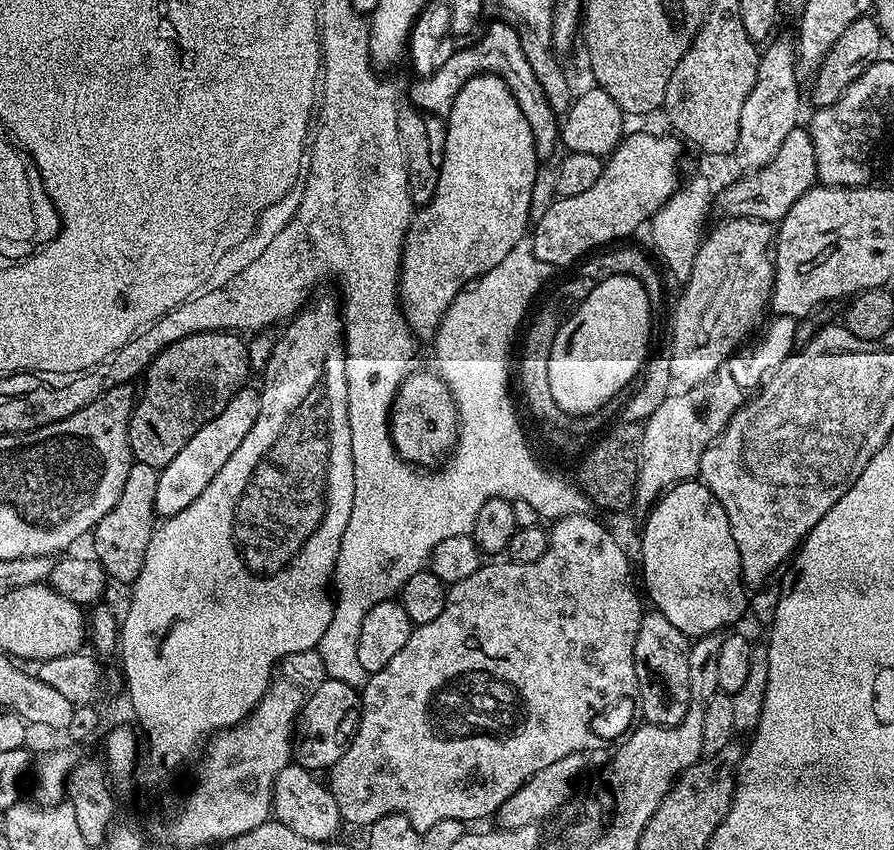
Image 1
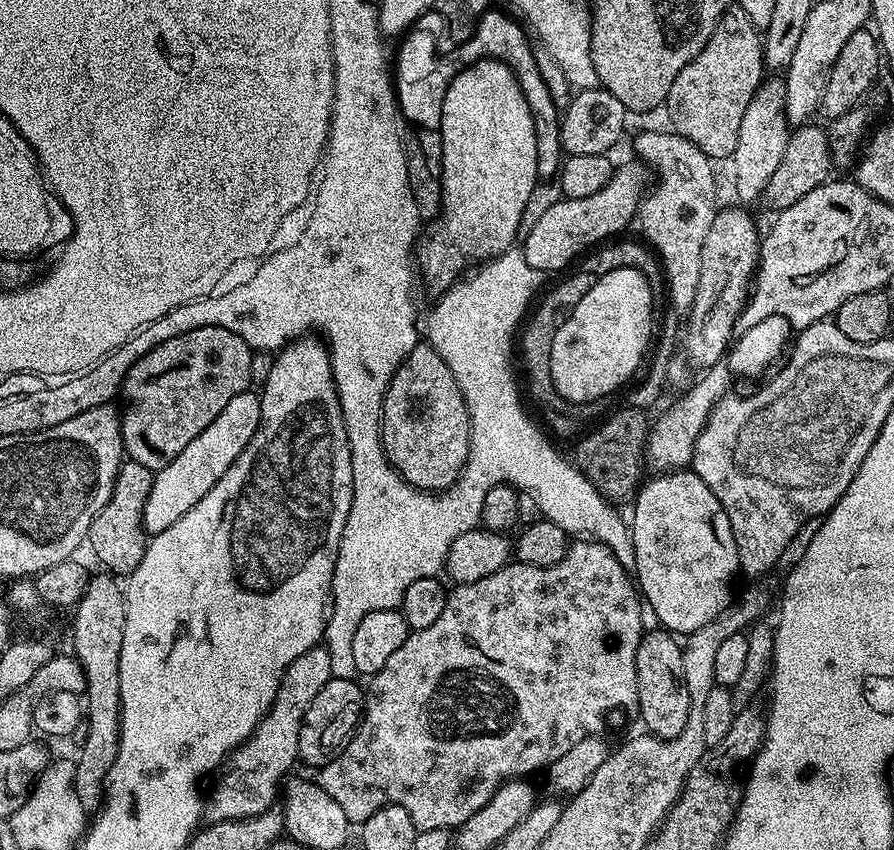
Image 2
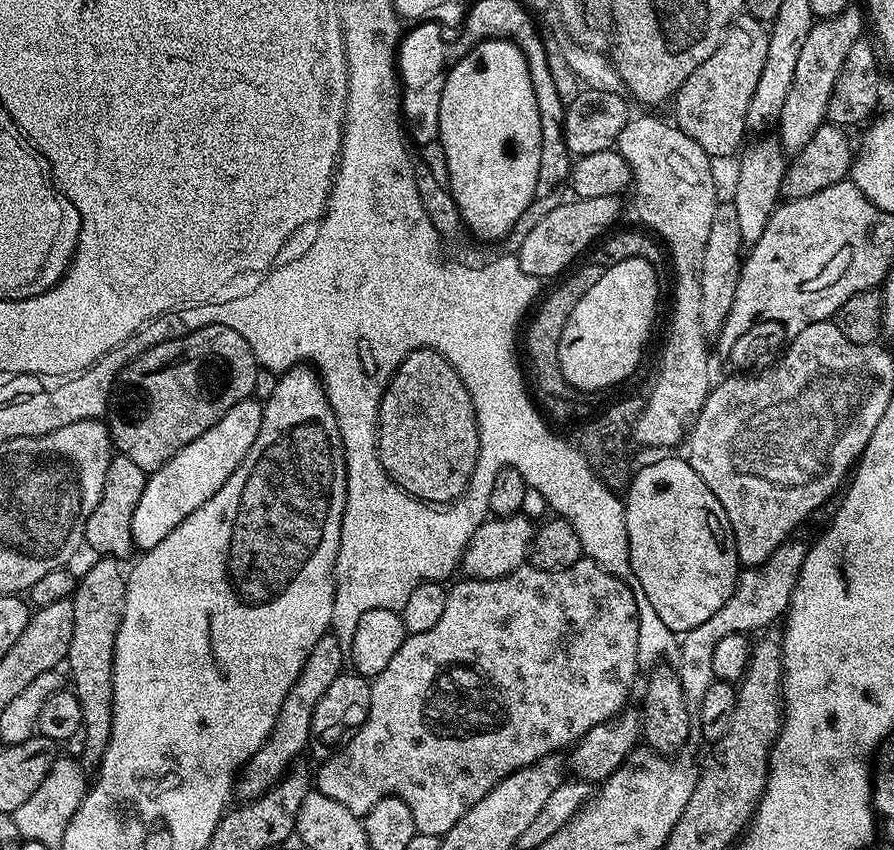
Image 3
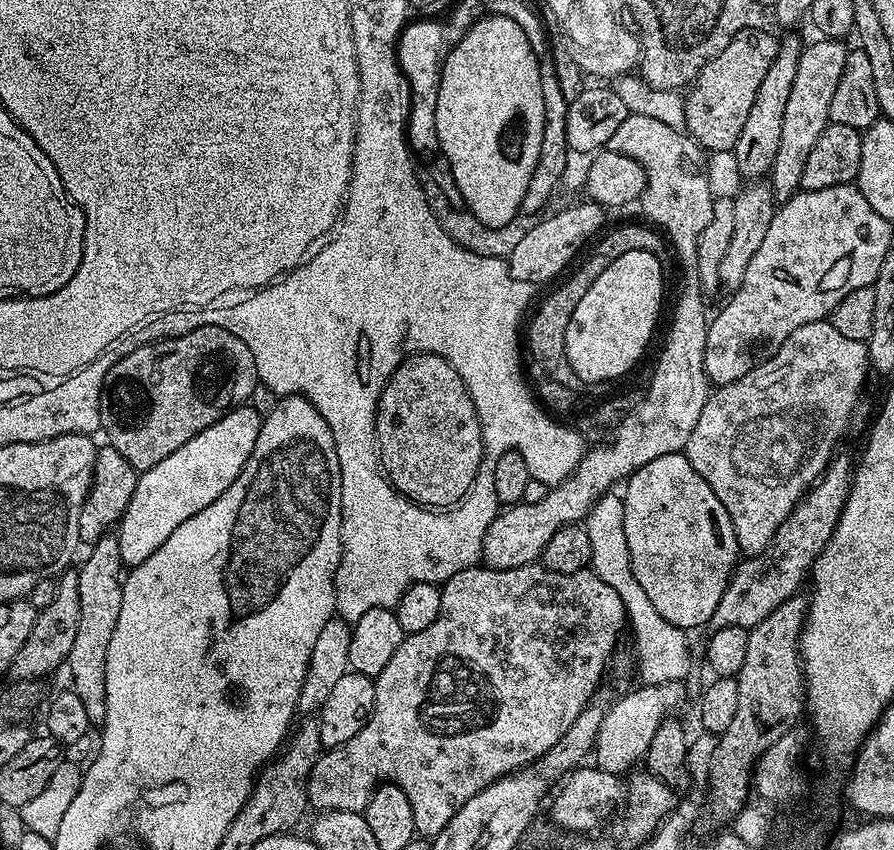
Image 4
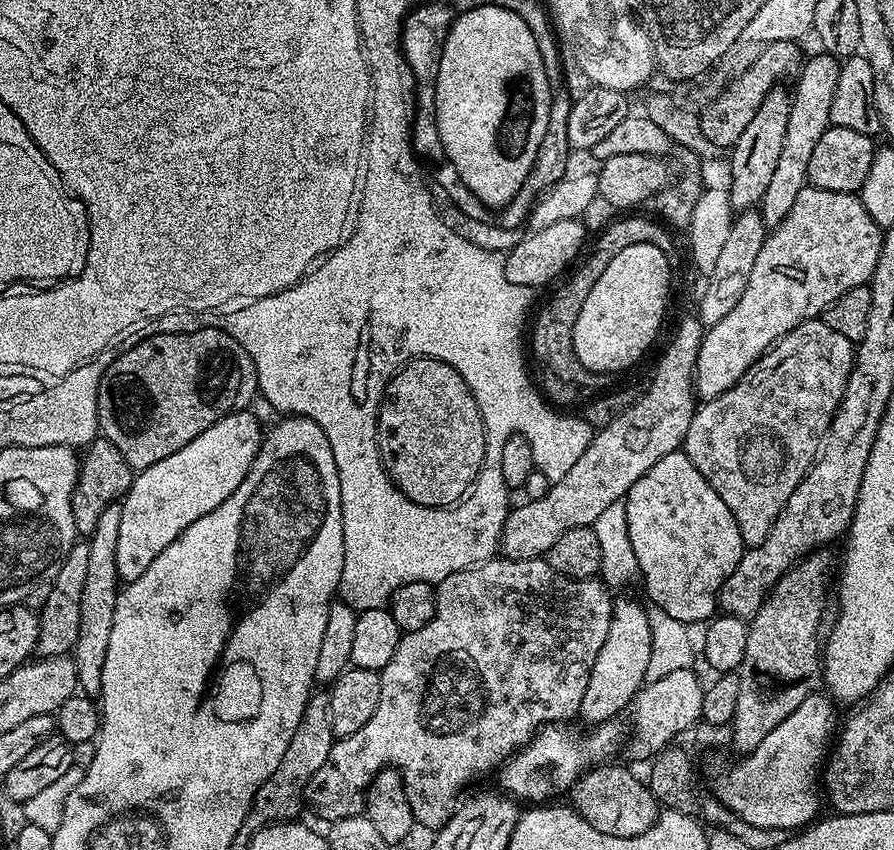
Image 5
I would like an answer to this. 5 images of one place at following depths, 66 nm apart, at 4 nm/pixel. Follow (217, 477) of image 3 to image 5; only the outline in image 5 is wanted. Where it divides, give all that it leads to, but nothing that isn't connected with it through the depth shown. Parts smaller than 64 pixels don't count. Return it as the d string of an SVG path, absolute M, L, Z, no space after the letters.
M228 412L214 426L202 430L194 442L186 442L182 450L154 462L154 466L137 471L128 491L122 497L122 523L118 530L118 548L114 550L116 574L121 581L138 578L146 566L174 542L202 514L210 514L238 486L250 470L260 449L262 427L254 414Z

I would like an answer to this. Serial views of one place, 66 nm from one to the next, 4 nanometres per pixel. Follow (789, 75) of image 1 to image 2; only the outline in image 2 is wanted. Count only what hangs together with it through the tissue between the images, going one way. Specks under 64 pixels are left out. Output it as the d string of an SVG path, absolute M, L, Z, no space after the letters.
M780 78L765 79L750 106L746 106L746 114L742 114L738 146L730 158L730 165L736 171L736 196L741 200L737 201L741 205L752 206L748 204L765 195L770 178L774 178L774 170L778 170L778 162L782 162L789 135L790 125L784 113L784 81Z

